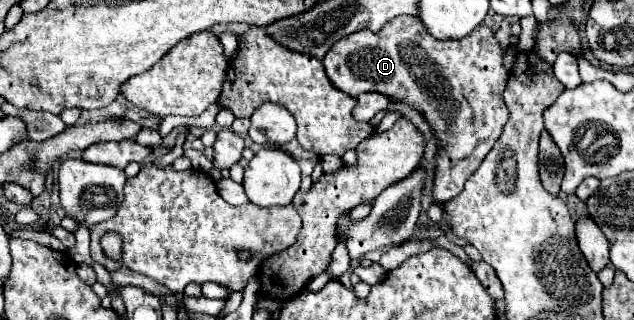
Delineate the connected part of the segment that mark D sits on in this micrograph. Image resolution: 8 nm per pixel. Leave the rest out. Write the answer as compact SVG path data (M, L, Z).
M396 16L376 34L360 30L338 40L324 56L324 68L330 82L348 96L382 92L392 100L414 106L426 116L442 146L434 198L448 202L464 190L466 180L492 150L508 122L502 94L510 74L500 62L502 54L504 50L498 46L494 32L484 24L460 42L436 42L436 38L424 34L424 26L420 26L416 16Z

